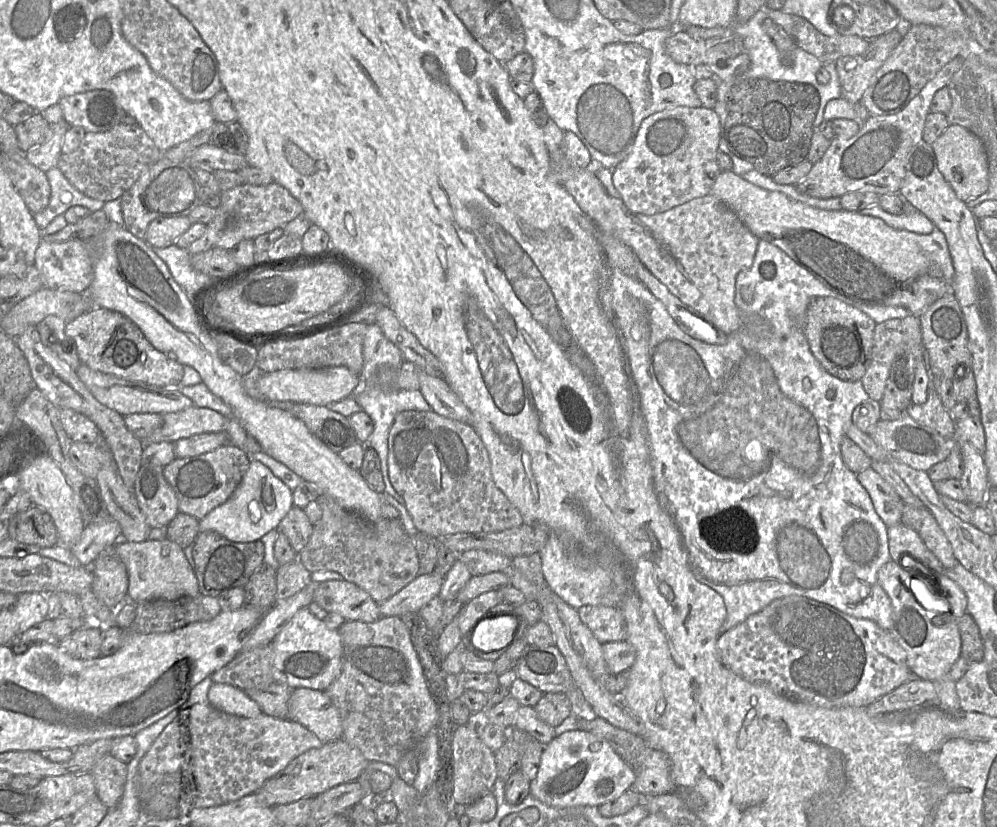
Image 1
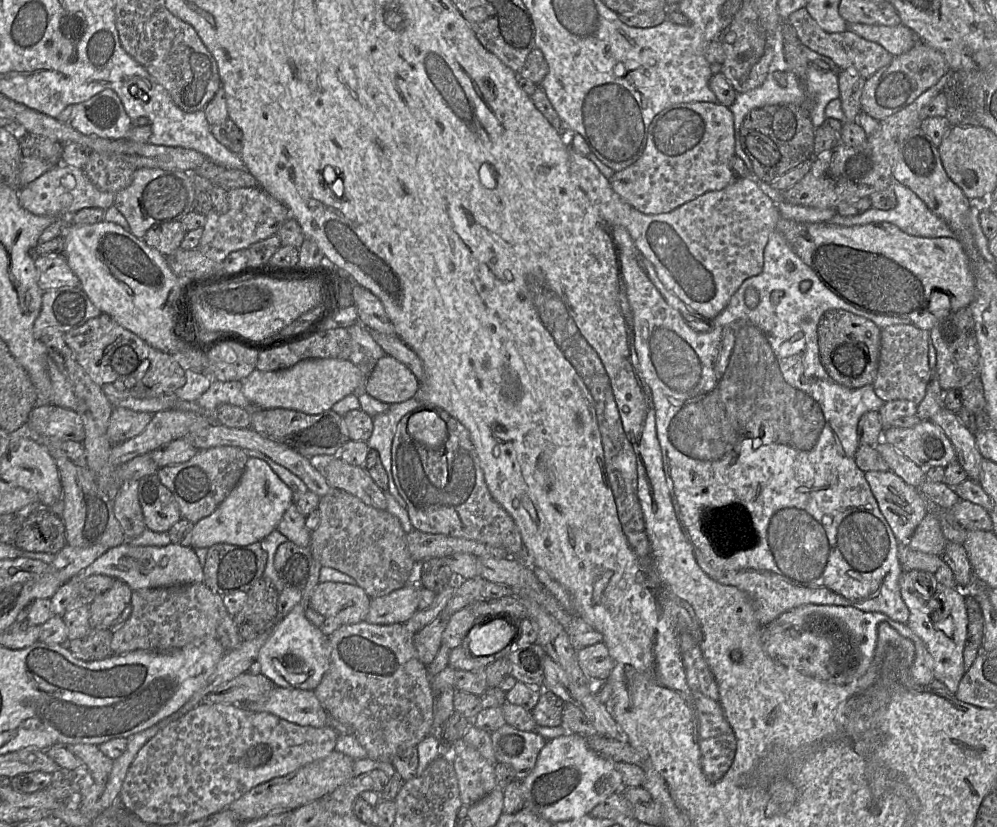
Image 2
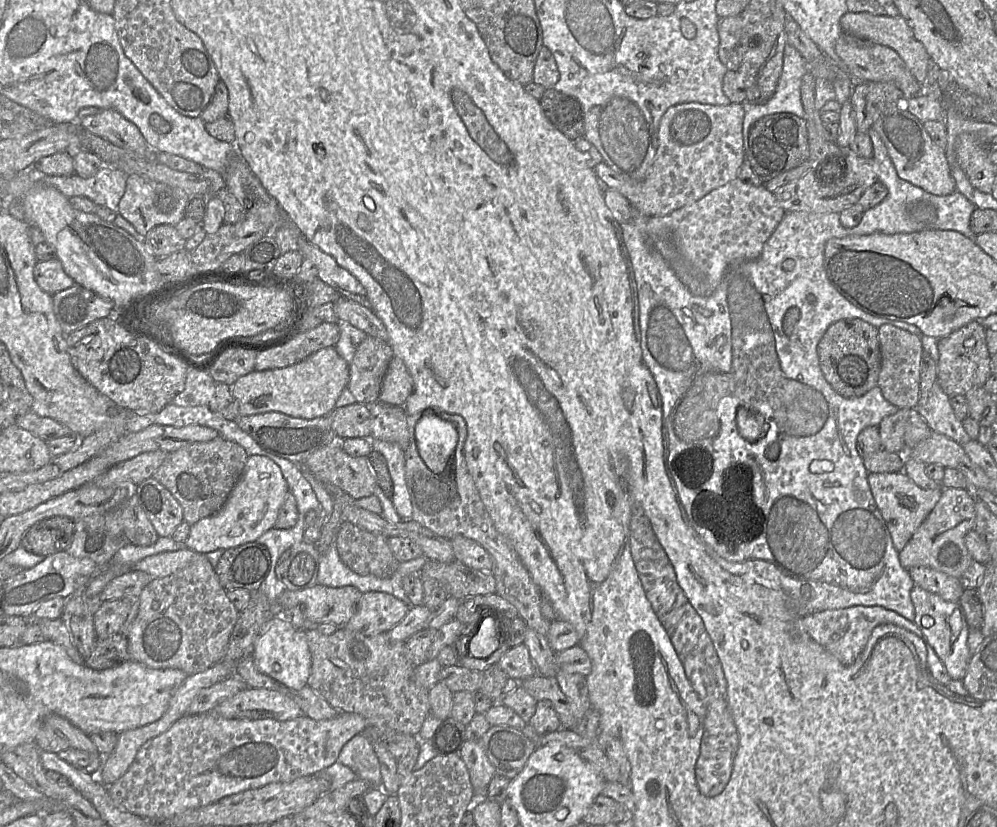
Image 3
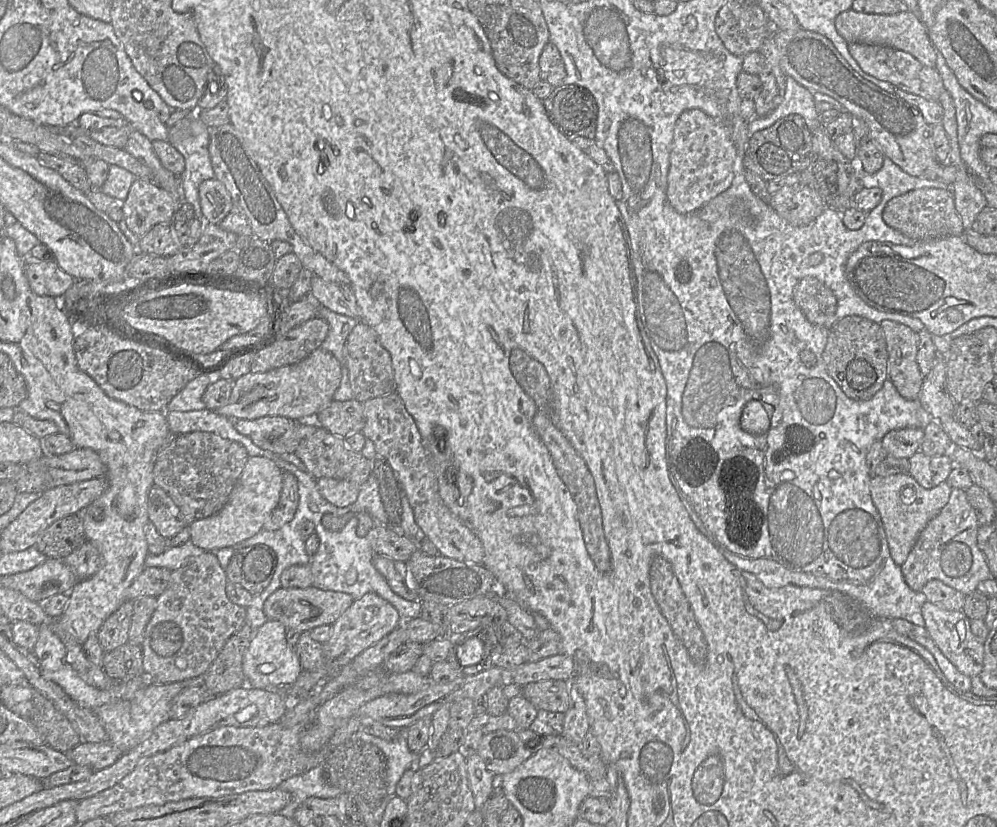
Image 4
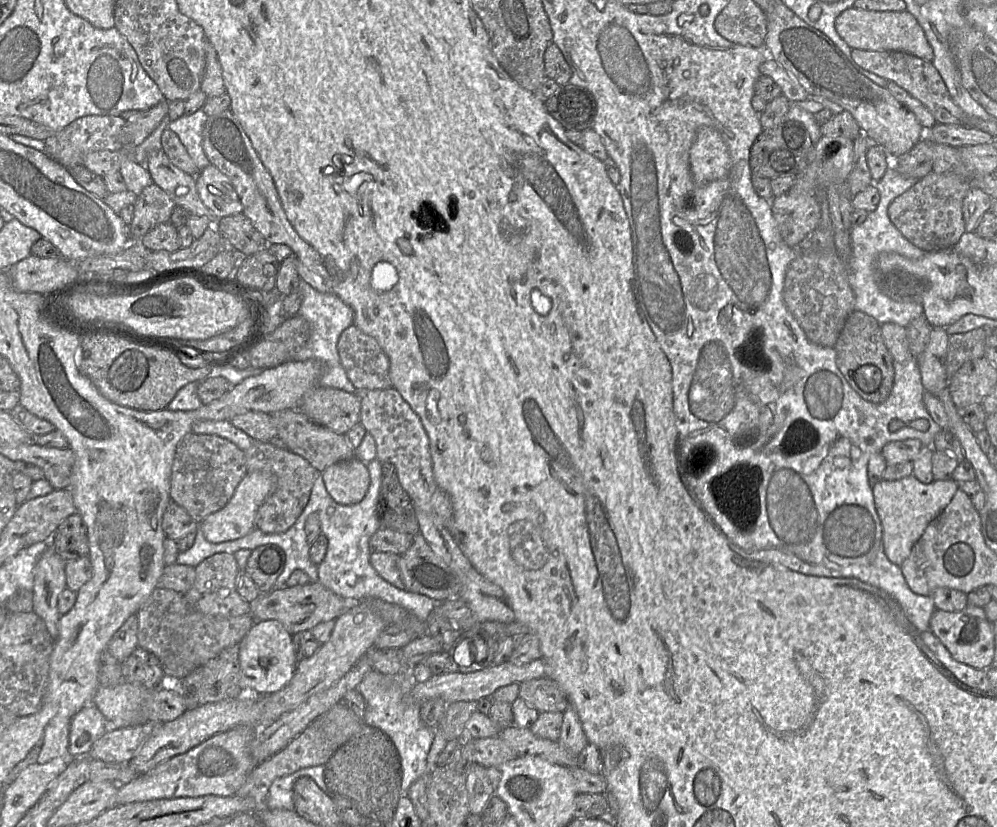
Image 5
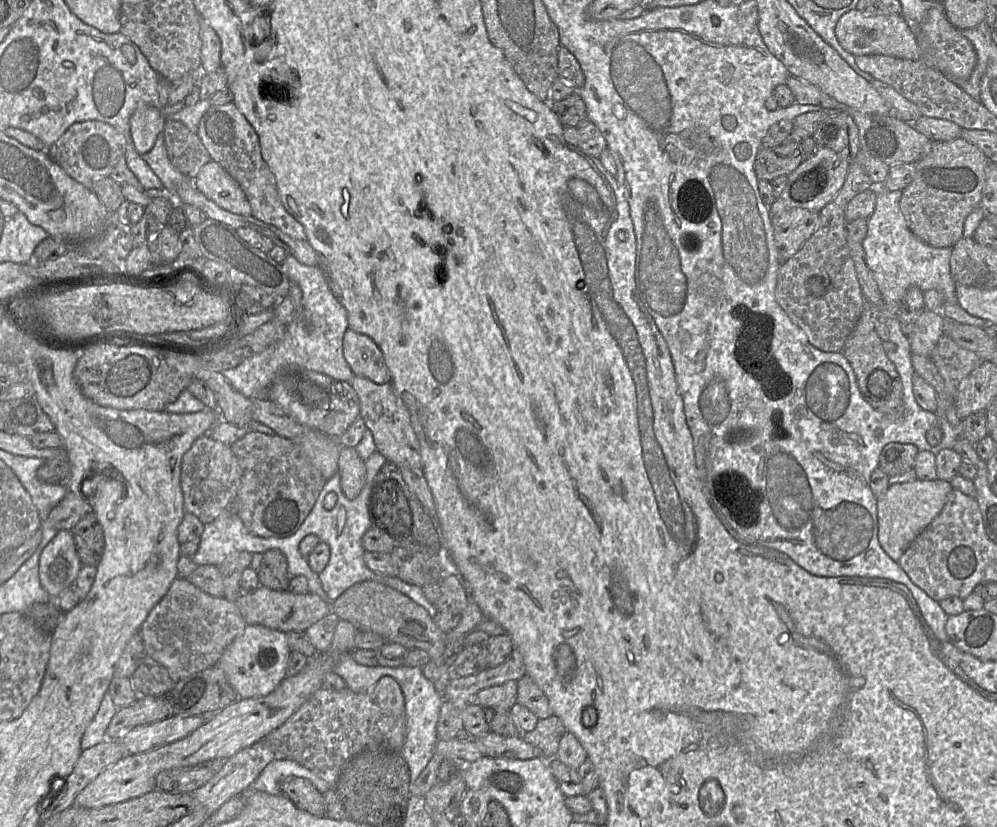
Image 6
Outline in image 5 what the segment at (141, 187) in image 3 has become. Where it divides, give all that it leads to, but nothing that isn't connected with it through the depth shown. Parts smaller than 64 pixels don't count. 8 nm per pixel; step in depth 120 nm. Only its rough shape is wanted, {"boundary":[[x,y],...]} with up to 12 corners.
{"boundary":[[153,183],[142,190],[127,227],[139,242],[168,223],[176,205]]}

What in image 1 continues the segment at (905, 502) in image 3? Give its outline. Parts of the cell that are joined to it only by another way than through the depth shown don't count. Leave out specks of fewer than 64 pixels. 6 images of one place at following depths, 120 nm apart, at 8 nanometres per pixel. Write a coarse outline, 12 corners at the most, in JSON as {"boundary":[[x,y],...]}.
{"boundary":[[871,467],[858,473],[885,525],[901,523],[904,503]]}

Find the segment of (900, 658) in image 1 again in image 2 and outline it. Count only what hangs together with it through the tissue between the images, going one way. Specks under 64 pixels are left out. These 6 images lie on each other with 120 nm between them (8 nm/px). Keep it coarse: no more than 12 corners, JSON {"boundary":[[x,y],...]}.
{"boundary":[[801,605],[764,625],[772,658],[847,685],[863,676],[887,622],[913,643],[910,674],[933,658],[907,623],[841,605]]}

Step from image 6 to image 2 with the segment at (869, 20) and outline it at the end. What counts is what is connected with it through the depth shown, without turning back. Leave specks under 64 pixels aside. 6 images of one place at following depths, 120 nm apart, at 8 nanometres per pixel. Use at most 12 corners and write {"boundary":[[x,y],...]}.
{"boundary":[[848,23],[847,30],[894,57],[918,42],[903,24]]}

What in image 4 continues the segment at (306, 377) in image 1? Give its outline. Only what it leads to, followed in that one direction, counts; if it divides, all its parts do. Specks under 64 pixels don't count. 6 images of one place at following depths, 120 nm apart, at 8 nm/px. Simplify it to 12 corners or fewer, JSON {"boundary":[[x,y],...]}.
{"boundary":[[318,348],[239,377],[216,412],[307,423],[333,401],[341,364]]}

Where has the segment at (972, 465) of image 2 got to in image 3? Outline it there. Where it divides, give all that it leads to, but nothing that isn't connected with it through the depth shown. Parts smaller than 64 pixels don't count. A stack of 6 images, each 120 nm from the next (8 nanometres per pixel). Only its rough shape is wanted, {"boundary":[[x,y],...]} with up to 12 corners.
{"boundary":[[937,380],[915,409],[933,432],[971,440]]}

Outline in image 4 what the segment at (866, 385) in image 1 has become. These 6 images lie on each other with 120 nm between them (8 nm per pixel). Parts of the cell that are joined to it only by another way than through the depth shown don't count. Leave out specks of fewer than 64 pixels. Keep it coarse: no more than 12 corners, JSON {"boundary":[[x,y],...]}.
{"boundary":[[883,320],[888,378],[916,400],[923,383],[917,363],[919,335]]}

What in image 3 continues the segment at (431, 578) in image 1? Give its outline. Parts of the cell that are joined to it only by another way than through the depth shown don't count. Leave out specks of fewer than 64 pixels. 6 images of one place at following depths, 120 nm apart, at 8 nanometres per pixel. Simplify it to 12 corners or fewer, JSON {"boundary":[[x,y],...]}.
{"boundary":[[365,592],[342,627],[365,636],[387,633],[408,604]]}

